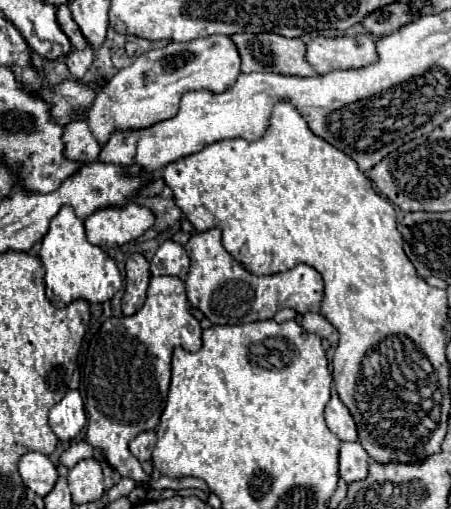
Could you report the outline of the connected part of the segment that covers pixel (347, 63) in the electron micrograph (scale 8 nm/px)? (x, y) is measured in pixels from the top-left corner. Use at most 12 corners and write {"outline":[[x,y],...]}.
{"outline":[[369,34],[317,36],[305,60],[327,74],[377,60]]}

